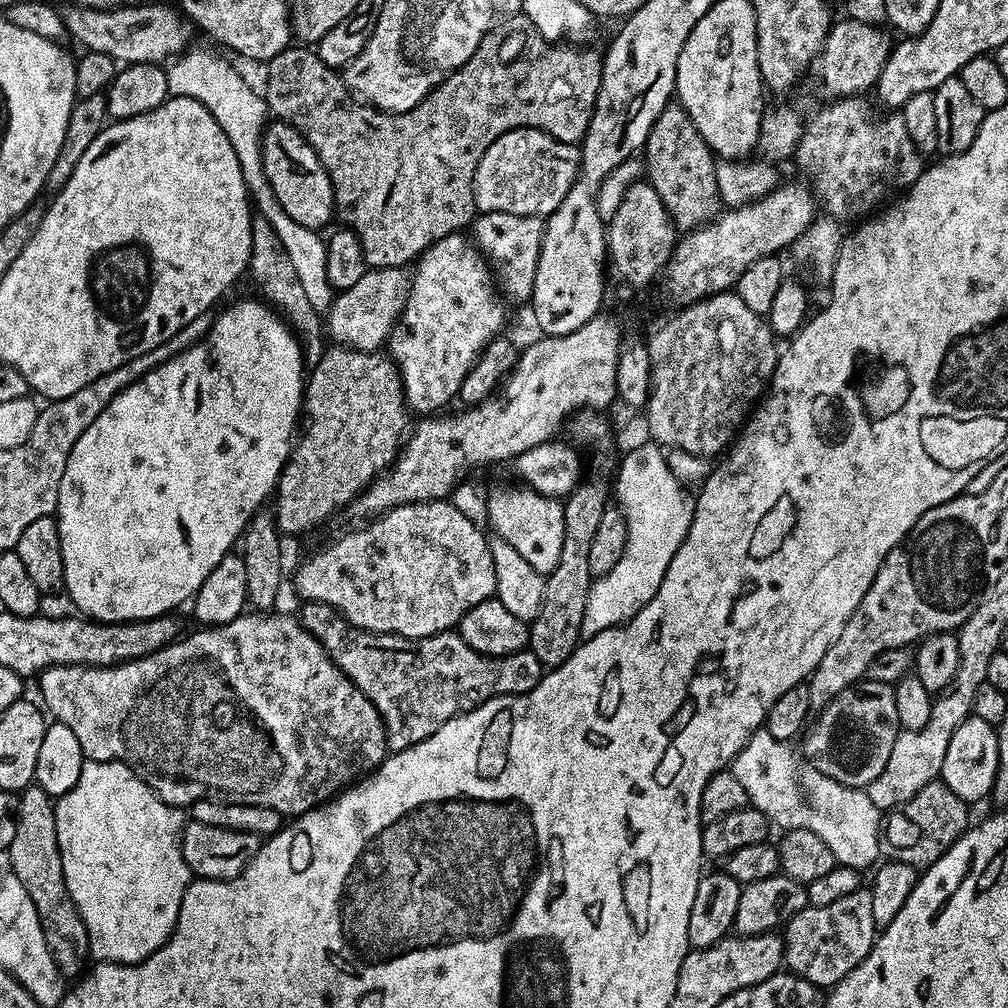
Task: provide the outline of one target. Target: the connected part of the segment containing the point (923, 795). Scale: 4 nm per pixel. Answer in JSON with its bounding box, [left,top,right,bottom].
[882,778,969,870]

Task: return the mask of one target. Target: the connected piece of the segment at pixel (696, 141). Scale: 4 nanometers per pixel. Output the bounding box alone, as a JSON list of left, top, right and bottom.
[642,102,722,229]

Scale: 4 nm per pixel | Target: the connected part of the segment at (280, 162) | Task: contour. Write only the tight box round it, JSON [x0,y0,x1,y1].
[262,122,336,230]

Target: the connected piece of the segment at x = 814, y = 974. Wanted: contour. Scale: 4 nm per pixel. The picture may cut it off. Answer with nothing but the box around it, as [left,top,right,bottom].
[783,886,878,990]

